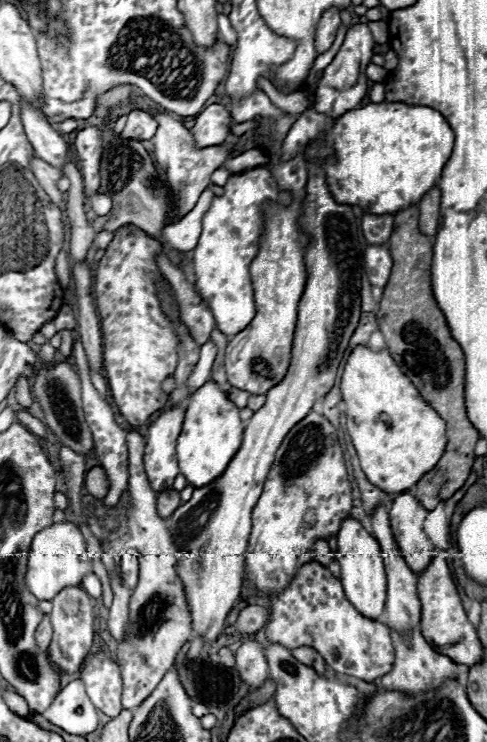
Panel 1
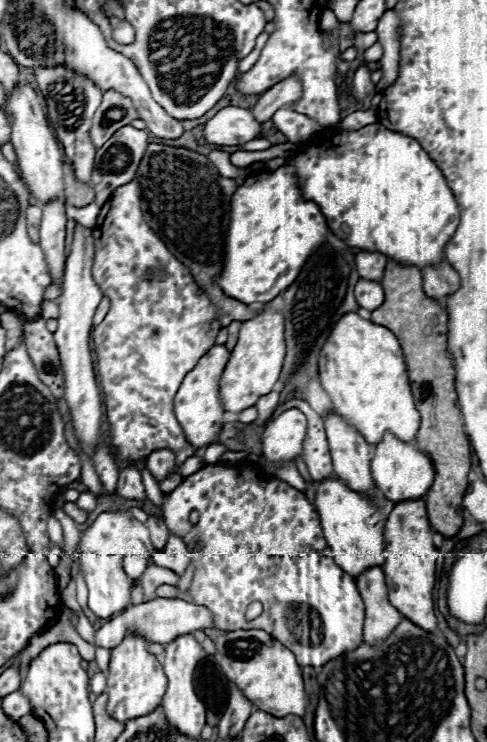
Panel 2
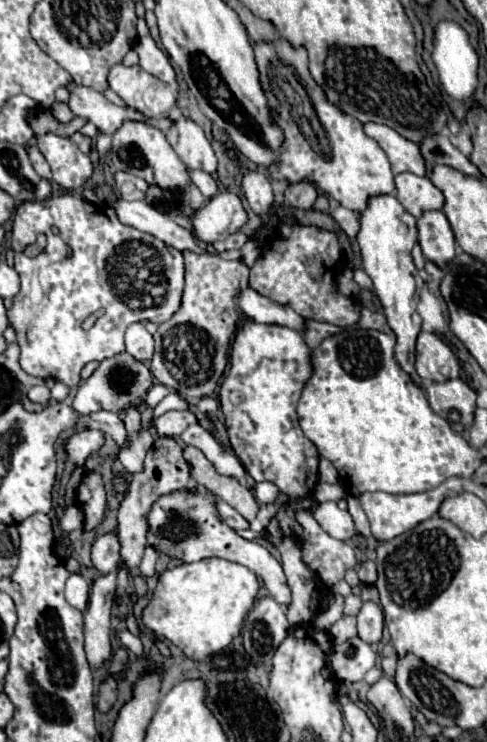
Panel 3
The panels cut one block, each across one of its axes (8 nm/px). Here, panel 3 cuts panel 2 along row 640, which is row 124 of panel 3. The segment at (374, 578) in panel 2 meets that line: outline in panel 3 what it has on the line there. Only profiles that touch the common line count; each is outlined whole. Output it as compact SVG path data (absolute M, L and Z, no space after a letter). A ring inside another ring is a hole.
M368 122L364 124L364 132L378 142L378 146L386 152L392 172L402 174L402 172L412 172L418 176L426 176L426 164L424 158L420 156L420 146L402 138L398 132L384 124L374 124Z

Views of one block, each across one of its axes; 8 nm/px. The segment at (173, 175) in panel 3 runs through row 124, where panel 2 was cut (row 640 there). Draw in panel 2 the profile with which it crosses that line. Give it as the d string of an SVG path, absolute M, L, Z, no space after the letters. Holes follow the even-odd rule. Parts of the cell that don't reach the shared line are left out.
M128 634L124 640L112 650L110 666L108 666L108 714L120 722L150 714L164 696L164 690L168 686L168 678L162 670L162 664L156 660L154 654L150 654L146 648L152 642L146 640L140 634Z

